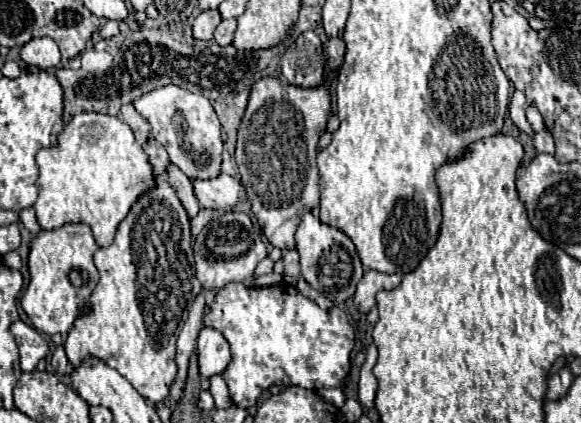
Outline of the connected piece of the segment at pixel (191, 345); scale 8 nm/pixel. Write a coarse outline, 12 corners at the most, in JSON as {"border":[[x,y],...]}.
{"border":[[199,292],[177,338],[177,384],[185,384],[189,356],[203,326],[205,294]]}

